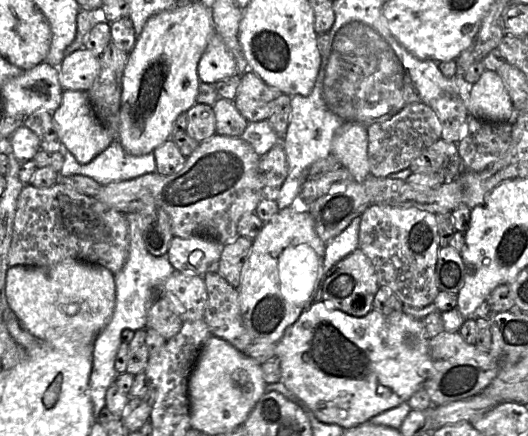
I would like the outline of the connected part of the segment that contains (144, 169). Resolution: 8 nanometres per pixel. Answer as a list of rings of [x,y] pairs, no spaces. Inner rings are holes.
[[[119,141],[110,145],[92,161],[80,164],[74,155],[62,145],[64,163],[59,176],[83,175],[101,185],[134,179],[147,173],[156,172],[153,152],[144,155],[127,153]]]

